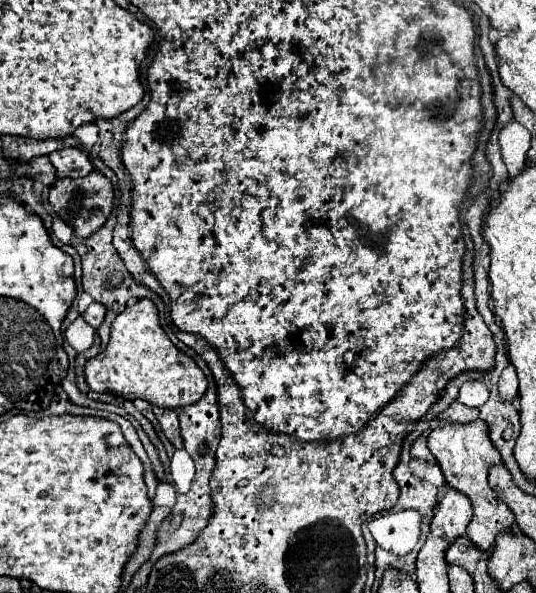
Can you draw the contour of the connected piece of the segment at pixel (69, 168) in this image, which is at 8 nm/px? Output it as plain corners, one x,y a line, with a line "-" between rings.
63,147
61,151
53,151
49,155
57,175
65,175
65,177
85,177
93,171
93,165
89,161
89,157
79,149
79,147

